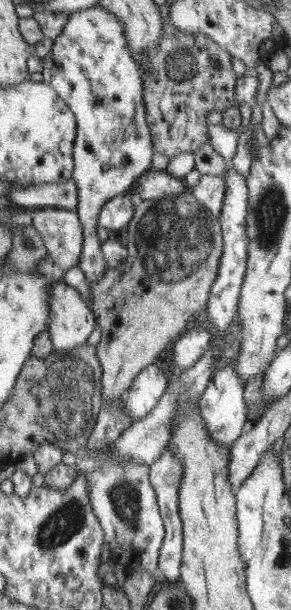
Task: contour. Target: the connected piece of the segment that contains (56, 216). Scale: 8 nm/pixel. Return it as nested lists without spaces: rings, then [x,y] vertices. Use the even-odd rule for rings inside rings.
[[[49,207],[31,213],[32,227],[42,237],[47,254],[60,274],[77,266],[82,254],[82,223],[76,209]]]

